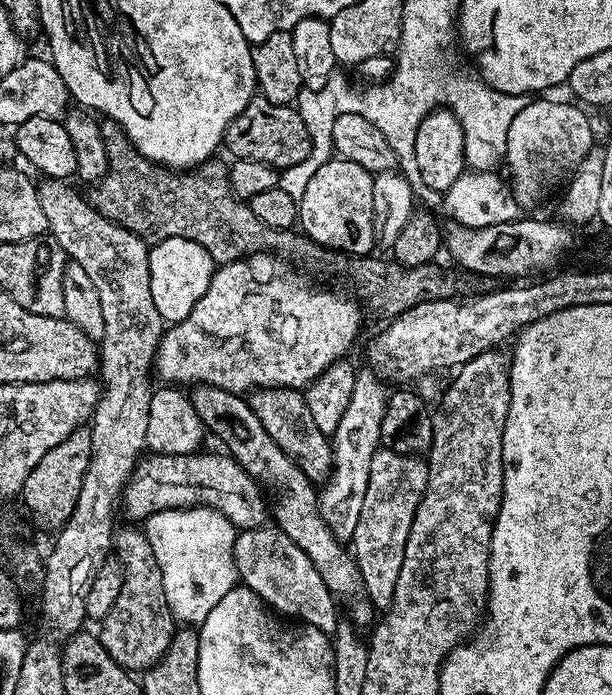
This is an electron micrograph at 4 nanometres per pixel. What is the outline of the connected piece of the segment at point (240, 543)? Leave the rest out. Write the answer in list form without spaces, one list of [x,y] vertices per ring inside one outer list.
[[[275,526],[245,528],[231,546],[239,583],[254,590],[273,612],[329,634],[335,631],[338,623],[336,597],[326,582],[322,582],[322,574],[314,570],[314,562],[310,562],[308,555],[285,532]]]

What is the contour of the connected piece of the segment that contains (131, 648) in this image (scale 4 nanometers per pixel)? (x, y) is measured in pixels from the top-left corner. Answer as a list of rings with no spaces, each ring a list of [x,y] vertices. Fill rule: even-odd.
[[[128,526],[115,533],[114,548],[122,555],[124,581],[121,593],[113,608],[99,625],[98,635],[105,652],[133,674],[153,668],[166,654],[172,641],[174,617],[166,602],[166,590],[162,586],[162,570],[148,537],[136,526]]]

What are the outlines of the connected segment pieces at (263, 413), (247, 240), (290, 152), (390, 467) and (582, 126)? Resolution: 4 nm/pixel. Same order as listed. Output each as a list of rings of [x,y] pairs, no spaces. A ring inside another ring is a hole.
[[[258,388],[247,393],[246,399],[258,422],[262,422],[266,434],[270,434],[280,449],[295,460],[313,485],[323,485],[332,474],[332,442],[322,434],[322,430],[318,430],[310,414],[310,406],[306,406],[303,391],[295,388]]]
[[[107,118],[101,119],[100,129],[102,130],[102,142],[106,142],[108,172],[101,180],[97,180],[91,189],[93,192],[92,196],[90,195],[90,203],[106,218],[110,218],[110,222],[130,230],[135,236],[146,242],[155,242],[166,238],[186,238],[190,242],[198,242],[198,246],[202,246],[202,250],[206,250],[206,254],[210,254],[210,258],[217,265],[255,257],[255,252],[273,252],[274,255],[289,260],[292,263],[289,265],[295,266],[301,273],[307,274],[309,277],[337,276],[338,279],[344,280],[348,276],[348,284],[353,288],[351,291],[354,293],[355,299],[367,311],[369,308],[372,312],[381,312],[384,318],[401,316],[406,310],[410,310],[422,302],[450,300],[457,295],[455,274],[443,272],[438,266],[439,263],[433,262],[407,268],[388,258],[379,260],[376,254],[354,256],[349,259],[345,253],[334,252],[331,248],[323,248],[321,244],[315,244],[310,237],[299,230],[267,228],[254,214],[251,203],[241,200],[233,192],[229,165],[227,163],[224,165],[220,158],[213,158],[205,164],[197,164],[196,167],[187,170],[173,170],[144,157],[132,145],[130,138],[124,133],[118,122]]]
[[[259,94],[252,97],[252,101],[244,107],[242,114],[234,118],[234,122],[228,124],[224,131],[224,144],[233,152],[236,160],[249,160],[250,162],[266,162],[277,170],[283,170],[290,166],[298,166],[298,162],[306,162],[306,158],[312,149],[312,139],[308,133],[308,127],[303,115],[295,107],[286,104],[275,104]]]
[[[381,447],[370,462],[369,481],[361,517],[350,544],[359,573],[362,574],[365,595],[380,612],[387,611],[393,602],[394,587],[402,570],[406,540],[414,522],[418,504],[425,493],[429,478],[427,461],[420,456],[404,456]]]
[[[532,98],[526,106],[522,106],[522,111],[514,117],[514,122],[510,122],[510,134],[506,138],[506,169],[508,168],[509,172],[507,175],[510,177],[510,187],[514,198],[524,210],[534,207],[555,184],[563,185],[594,146],[592,124],[588,121],[588,116],[584,113],[587,111],[583,107],[575,103],[563,104],[560,100],[544,99],[548,98]]]

